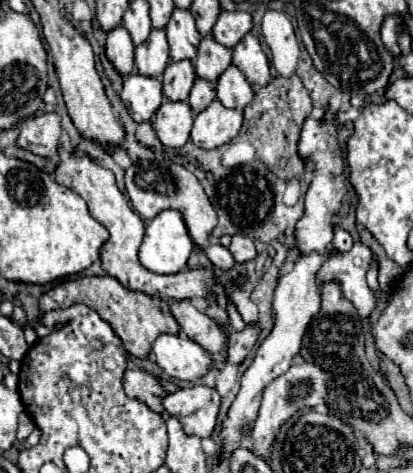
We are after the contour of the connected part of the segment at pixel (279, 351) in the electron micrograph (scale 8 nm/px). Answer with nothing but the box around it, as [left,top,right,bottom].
[219,252,333,452]

